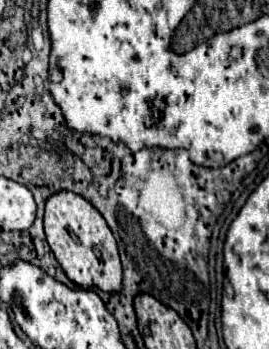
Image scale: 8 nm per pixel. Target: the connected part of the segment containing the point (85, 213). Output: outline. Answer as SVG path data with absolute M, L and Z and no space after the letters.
M73 192L53 194L45 206L45 234L51 252L73 284L79 288L99 288L107 294L121 292L123 278L117 242L105 218L85 198Z

